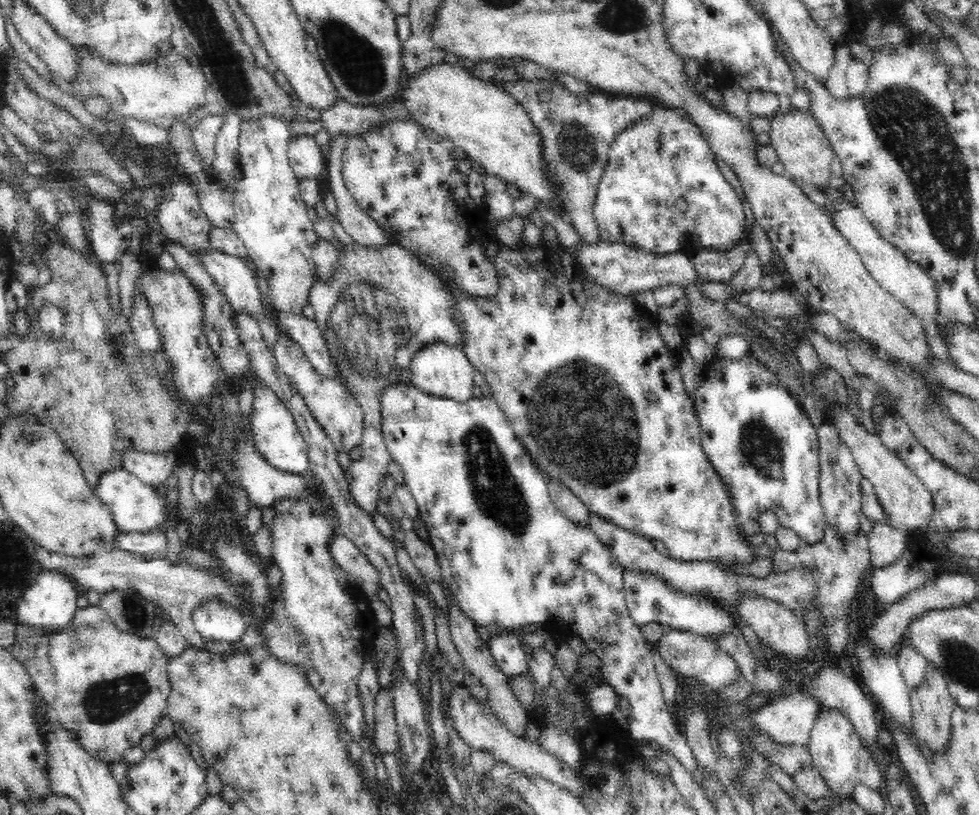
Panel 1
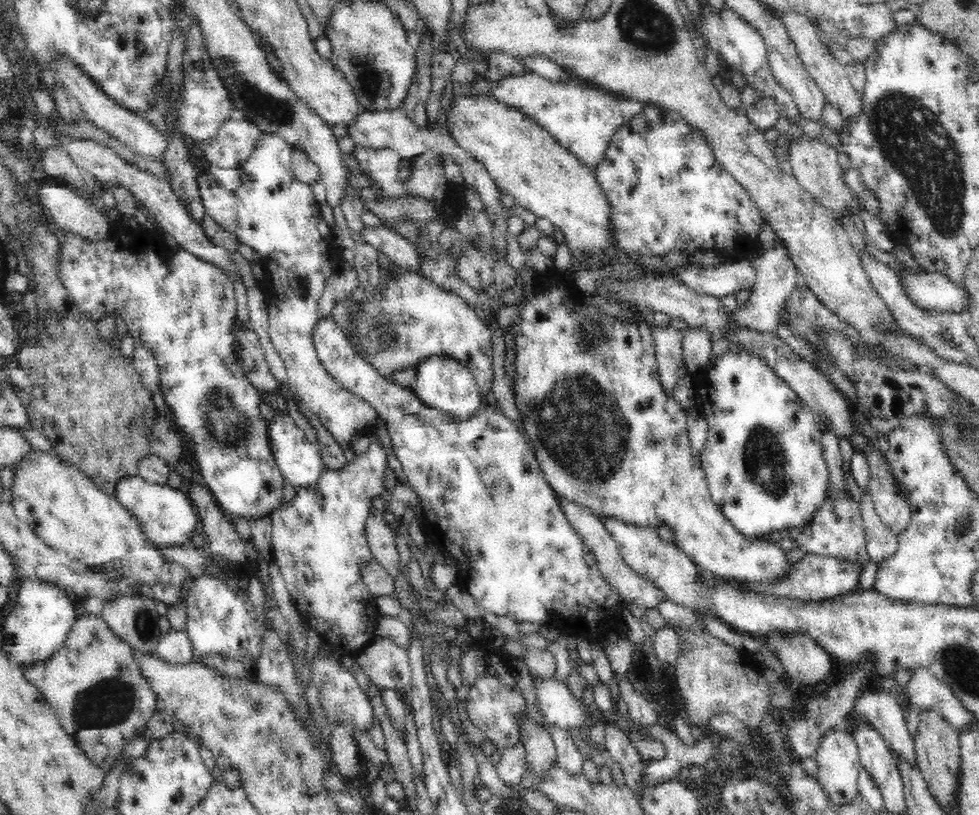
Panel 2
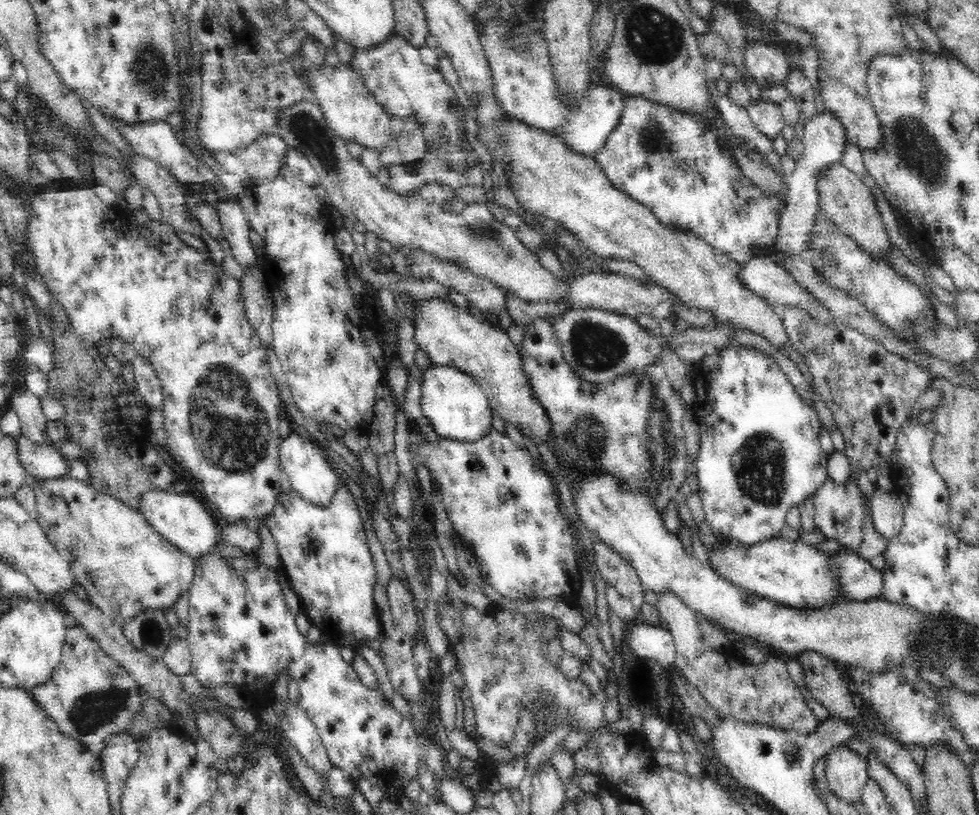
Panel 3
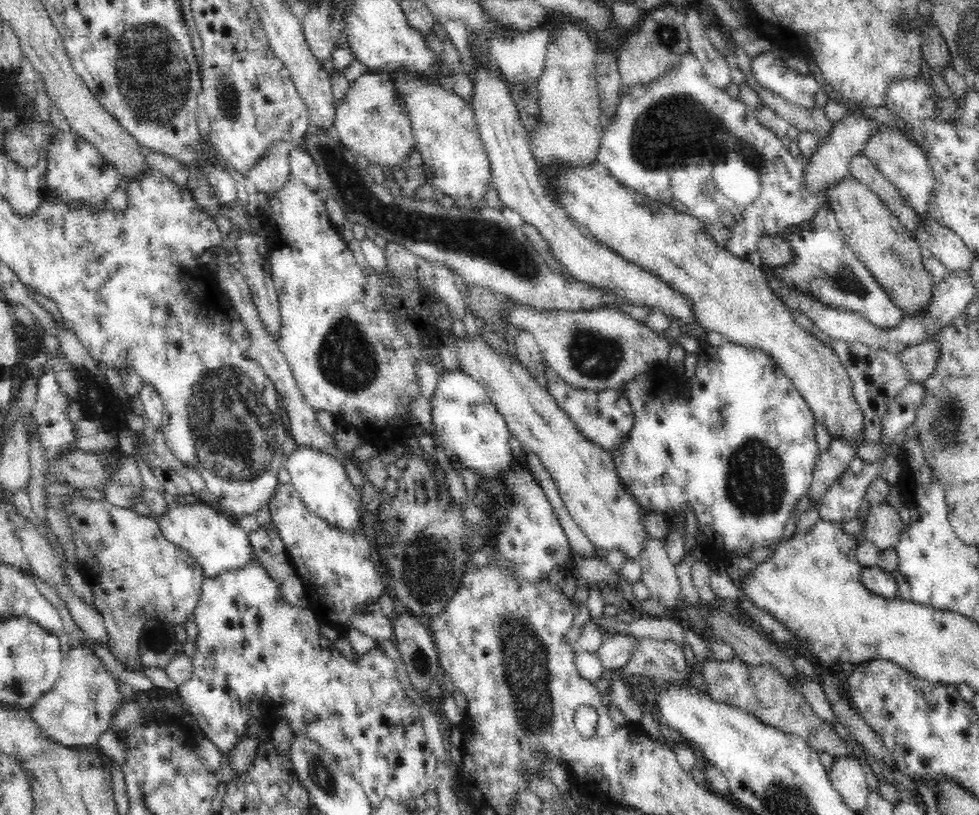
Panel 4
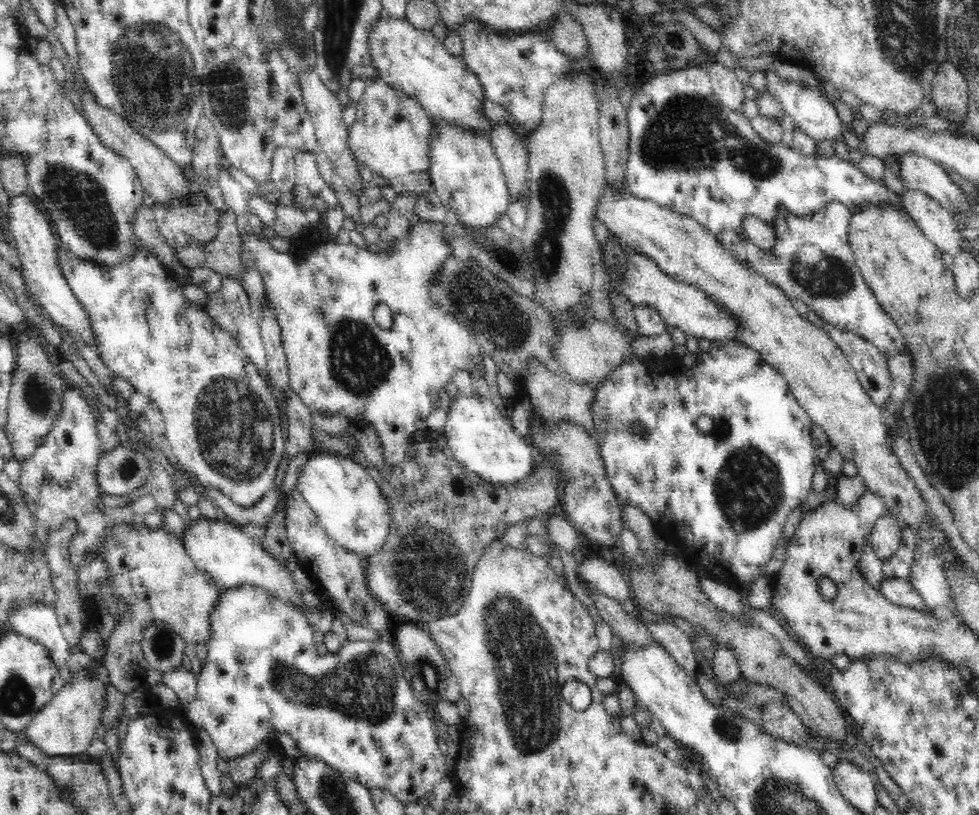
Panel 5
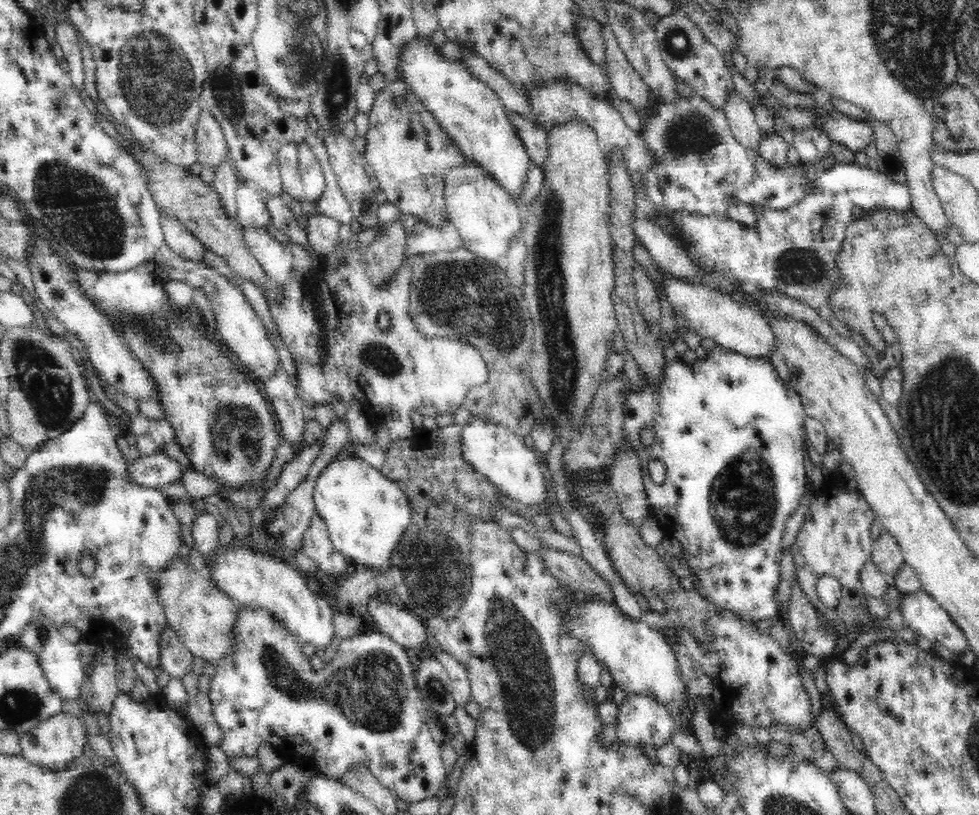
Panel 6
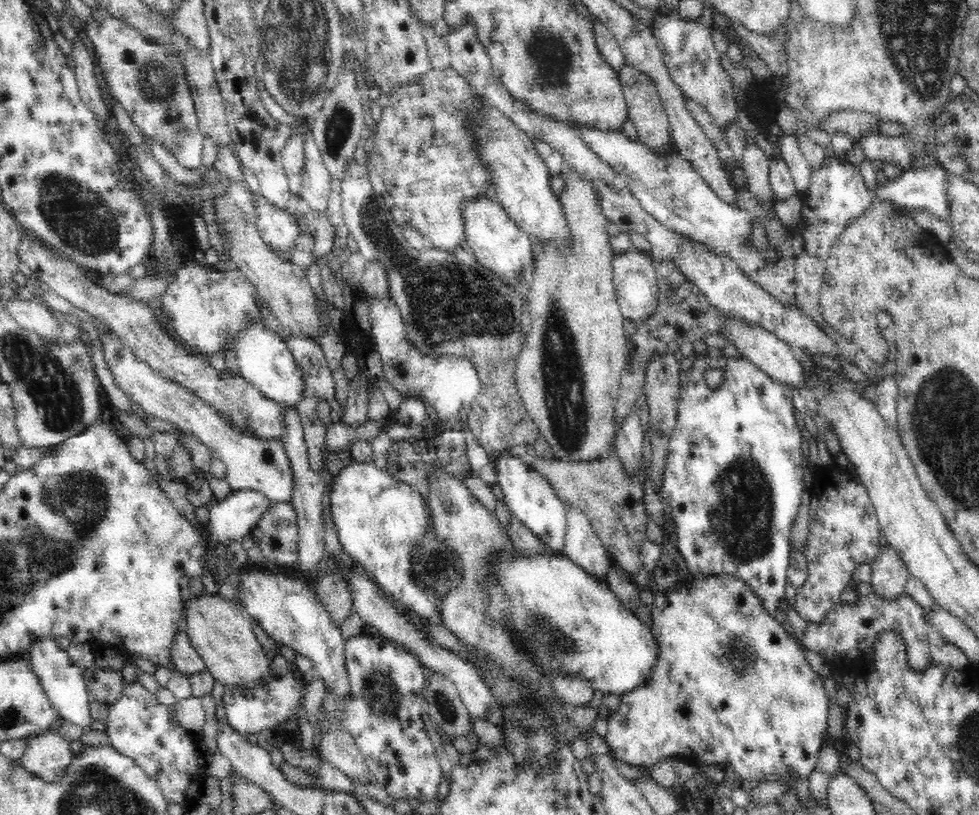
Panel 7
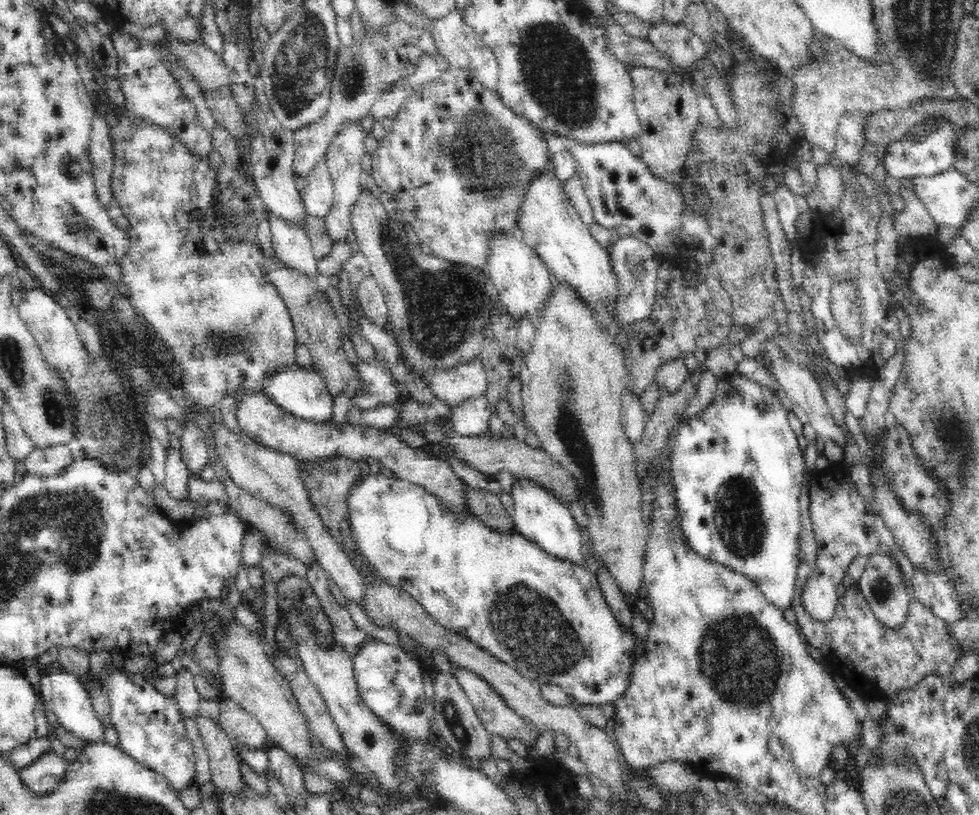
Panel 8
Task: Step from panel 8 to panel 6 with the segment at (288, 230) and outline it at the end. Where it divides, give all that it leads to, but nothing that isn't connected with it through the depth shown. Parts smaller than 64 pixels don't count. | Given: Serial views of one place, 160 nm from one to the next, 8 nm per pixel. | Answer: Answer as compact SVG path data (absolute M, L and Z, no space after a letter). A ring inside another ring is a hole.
M243 181L236 198L238 206L236 216L244 226L258 228L260 231L267 231L272 226L272 215L268 213L268 207L255 186Z

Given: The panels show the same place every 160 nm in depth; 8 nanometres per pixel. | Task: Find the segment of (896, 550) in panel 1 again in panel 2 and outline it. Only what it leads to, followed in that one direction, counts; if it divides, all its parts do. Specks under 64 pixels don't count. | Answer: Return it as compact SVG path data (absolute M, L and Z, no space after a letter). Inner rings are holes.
M867 490L860 494L860 511L865 528L865 545L869 560L882 562L895 551L897 535L883 525L875 510L874 500Z

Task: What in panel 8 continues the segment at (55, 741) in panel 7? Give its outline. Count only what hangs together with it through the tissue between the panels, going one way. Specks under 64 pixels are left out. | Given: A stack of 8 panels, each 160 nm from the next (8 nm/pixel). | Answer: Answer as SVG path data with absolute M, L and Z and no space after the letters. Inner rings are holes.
M56 752L44 754L32 766L23 768L18 773L27 792L37 798L48 796L63 783L67 762L62 755Z

